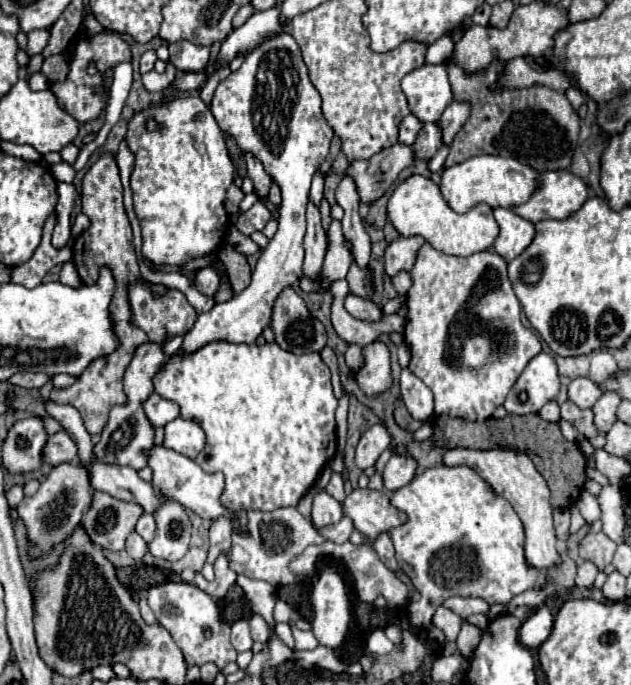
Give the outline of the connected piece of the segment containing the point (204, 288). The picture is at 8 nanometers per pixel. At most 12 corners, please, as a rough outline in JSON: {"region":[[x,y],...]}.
{"region":[[202,268],[194,284],[204,296],[214,296],[220,278],[212,268]]}

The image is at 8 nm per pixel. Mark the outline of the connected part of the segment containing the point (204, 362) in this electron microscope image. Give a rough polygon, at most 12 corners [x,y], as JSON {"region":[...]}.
{"region":[[212,342],[162,398],[230,508],[296,506],[338,452],[318,352]]}

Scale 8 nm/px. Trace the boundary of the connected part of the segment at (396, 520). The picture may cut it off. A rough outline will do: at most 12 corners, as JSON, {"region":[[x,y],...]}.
{"region":[[352,490],[344,502],[356,530],[370,540],[406,522],[378,490]]}

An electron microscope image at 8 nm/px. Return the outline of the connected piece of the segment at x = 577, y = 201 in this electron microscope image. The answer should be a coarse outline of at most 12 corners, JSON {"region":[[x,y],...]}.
{"region":[[570,170],[544,172],[526,204],[534,224],[566,220],[588,200],[588,184]]}

